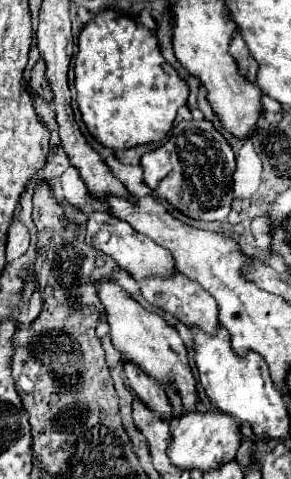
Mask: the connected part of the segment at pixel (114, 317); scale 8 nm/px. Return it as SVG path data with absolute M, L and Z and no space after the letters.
M111 279L99 281L97 295L105 307L107 321L111 327L109 335L113 339L115 349L125 351L127 359L131 359L147 375L153 375L161 385L165 385L167 379L171 379L179 387L179 395L183 395L185 411L193 411L199 397L197 397L197 389L195 389L195 379L191 375L187 349L185 349L179 333L175 331L175 327L167 325L161 315L143 309L139 301L135 301L121 285L115 285Z

